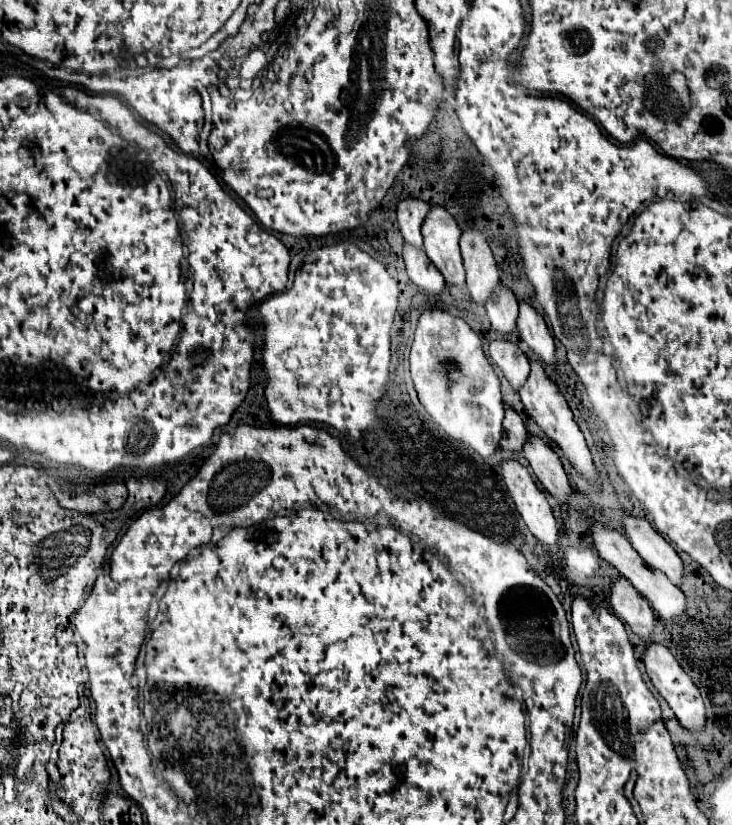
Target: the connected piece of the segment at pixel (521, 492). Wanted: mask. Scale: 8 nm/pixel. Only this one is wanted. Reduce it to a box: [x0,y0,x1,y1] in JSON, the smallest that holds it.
[501,460,559,546]

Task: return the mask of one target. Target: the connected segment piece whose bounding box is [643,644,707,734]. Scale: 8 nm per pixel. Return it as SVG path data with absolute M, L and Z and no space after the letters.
M649 644L647 654L643 658L647 674L653 682L653 686L657 688L657 692L667 700L667 704L671 706L671 710L675 712L677 720L681 722L681 726L689 732L705 732L707 728L707 714L705 714L705 704L701 698L699 688L693 684L693 680L689 678L689 674L679 666L679 662L673 658L673 654L661 646L661 644Z

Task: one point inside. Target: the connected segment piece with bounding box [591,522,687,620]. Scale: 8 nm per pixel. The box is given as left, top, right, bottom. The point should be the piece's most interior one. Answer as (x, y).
(666, 599)

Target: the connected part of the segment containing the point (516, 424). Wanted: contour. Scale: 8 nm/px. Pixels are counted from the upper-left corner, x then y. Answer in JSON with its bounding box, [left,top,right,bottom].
[501,406,529,454]

